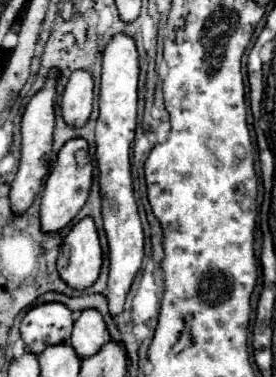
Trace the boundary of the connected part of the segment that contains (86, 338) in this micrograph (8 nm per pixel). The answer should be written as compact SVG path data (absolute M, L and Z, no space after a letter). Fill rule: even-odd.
M87 308L81 312L81 316L75 320L73 334L71 334L71 346L79 354L79 358L93 356L105 342L109 340L107 326L103 322L103 316L95 308Z

